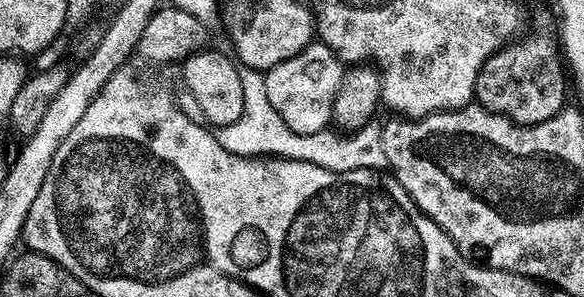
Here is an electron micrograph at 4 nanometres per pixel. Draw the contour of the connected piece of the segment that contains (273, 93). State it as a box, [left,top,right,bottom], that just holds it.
[262,42,344,136]

